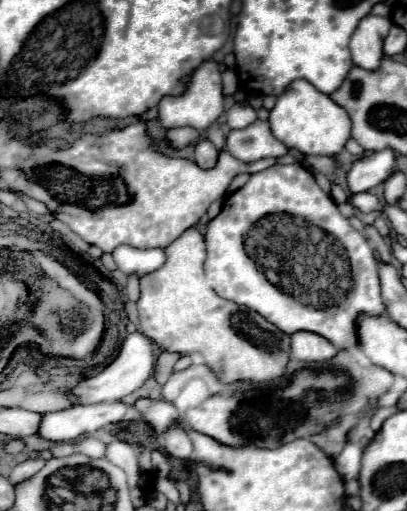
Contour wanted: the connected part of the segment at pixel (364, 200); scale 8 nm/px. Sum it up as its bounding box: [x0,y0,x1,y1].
[351,192,383,212]

